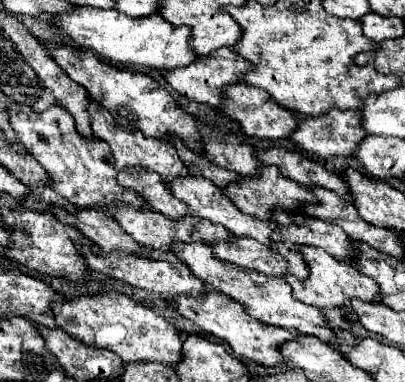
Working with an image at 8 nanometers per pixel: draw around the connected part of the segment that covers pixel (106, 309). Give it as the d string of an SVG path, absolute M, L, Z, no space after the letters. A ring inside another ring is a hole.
M109 292L99 296L77 296L53 306L57 326L69 336L85 342L87 346L109 348L119 354L123 362L161 362L167 366L177 366L183 358L183 338L179 330L157 316L153 310L137 304L135 300Z

